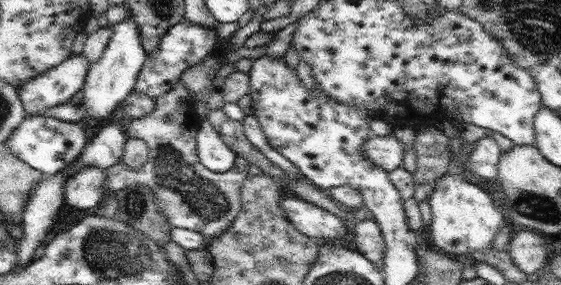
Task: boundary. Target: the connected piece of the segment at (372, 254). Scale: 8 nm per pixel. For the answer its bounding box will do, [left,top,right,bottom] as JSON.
[352,219,385,266]

